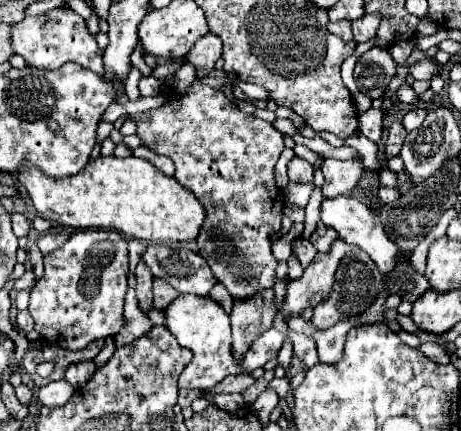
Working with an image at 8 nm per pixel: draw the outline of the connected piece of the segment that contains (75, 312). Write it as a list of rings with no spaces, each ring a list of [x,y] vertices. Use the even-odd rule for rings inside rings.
[[[106,230],[104,232],[74,232],[64,242],[64,246],[60,246],[56,252],[50,252],[48,256],[44,256],[44,276],[30,290],[30,306],[28,306],[28,310],[30,310],[30,314],[32,314],[34,322],[36,322],[36,332],[42,334],[50,342],[62,340],[66,350],[84,350],[94,340],[116,336],[126,326],[126,320],[124,320],[124,298],[126,298],[126,288],[128,288],[126,280],[128,280],[128,244],[126,244],[126,240],[118,232],[106,232]]]

